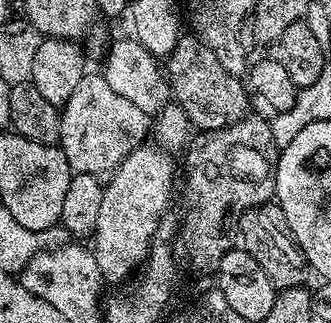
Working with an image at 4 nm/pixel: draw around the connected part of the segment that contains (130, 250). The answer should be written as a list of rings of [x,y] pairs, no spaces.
[[[145,143],[133,148],[124,162],[112,170],[104,185],[102,207],[98,210],[98,227],[94,234],[94,252],[98,259],[98,271],[109,286],[124,281],[135,274],[148,258],[158,223],[169,212],[168,200],[172,197],[172,176],[178,173],[178,165],[164,149]]]

